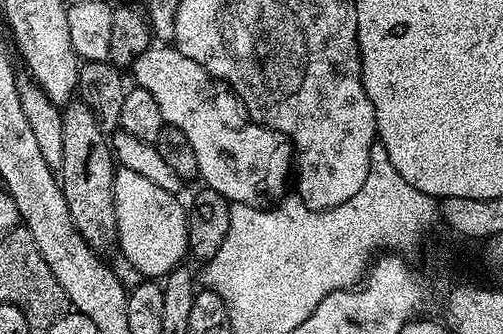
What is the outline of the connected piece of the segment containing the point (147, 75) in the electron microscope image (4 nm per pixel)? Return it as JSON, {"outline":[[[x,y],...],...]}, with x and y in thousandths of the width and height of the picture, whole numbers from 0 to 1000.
{"outline":[[[304,132],[266,180],[260,219],[266,234],[262,243],[292,275],[300,275],[308,311],[316,311],[316,335],[324,347],[328,374],[356,383],[356,395],[364,395],[364,407],[380,419],[380,446],[388,455],[392,482],[392,518],[410,560],[435,575],[435,584],[447,590],[459,611],[491,611],[513,623],[569,590],[567,542],[573,533],[577,542],[579,500],[586,485],[581,425],[565,413],[555,392],[535,389],[529,377],[493,371],[495,377],[479,377],[473,389],[453,377],[439,356],[437,335],[416,308],[416,293],[408,284],[412,225],[404,201],[388,192],[388,180],[364,168],[364,156],[356,156],[342,132]]]}

